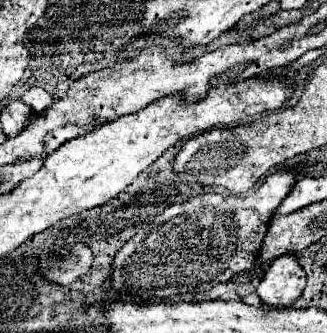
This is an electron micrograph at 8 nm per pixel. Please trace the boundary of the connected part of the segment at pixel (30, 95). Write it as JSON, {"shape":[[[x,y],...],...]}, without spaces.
{"shape":[[[32,87],[30,91],[26,91],[24,97],[22,97],[22,101],[24,101],[26,105],[30,105],[38,115],[44,115],[46,109],[50,109],[52,103],[54,103],[52,95],[50,95],[48,91],[40,89],[40,87]]]}

